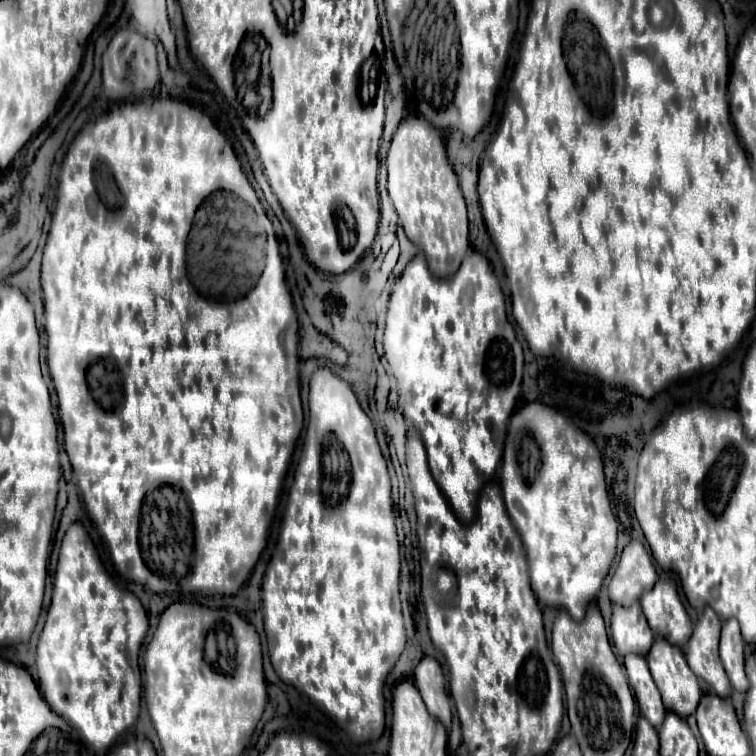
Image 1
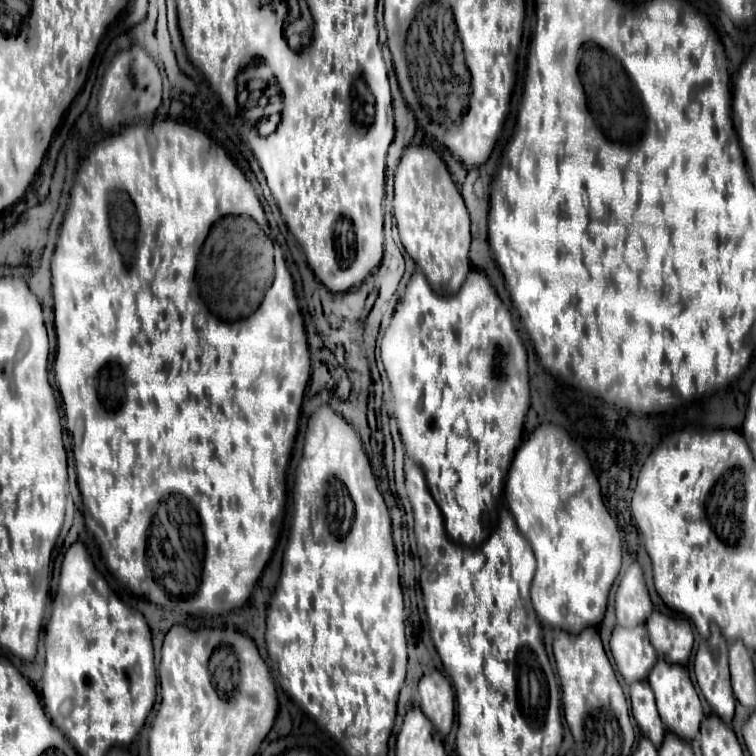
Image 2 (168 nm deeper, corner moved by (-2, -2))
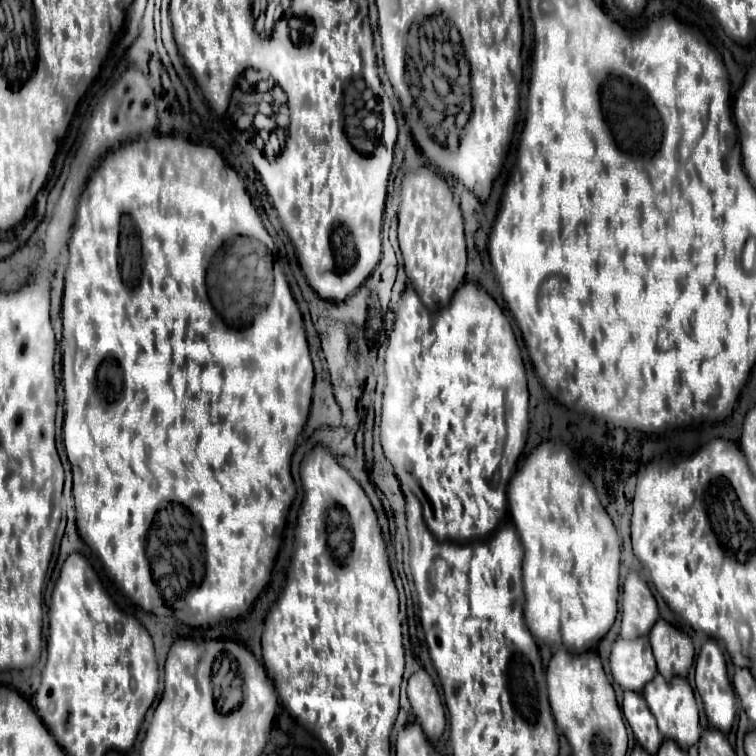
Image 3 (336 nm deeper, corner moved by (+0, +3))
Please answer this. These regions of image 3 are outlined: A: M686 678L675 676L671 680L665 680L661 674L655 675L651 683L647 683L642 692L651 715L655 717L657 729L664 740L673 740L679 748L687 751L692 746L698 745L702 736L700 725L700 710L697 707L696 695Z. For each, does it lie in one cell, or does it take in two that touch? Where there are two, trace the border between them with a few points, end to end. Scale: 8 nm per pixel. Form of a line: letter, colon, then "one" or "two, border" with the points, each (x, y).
A: one

